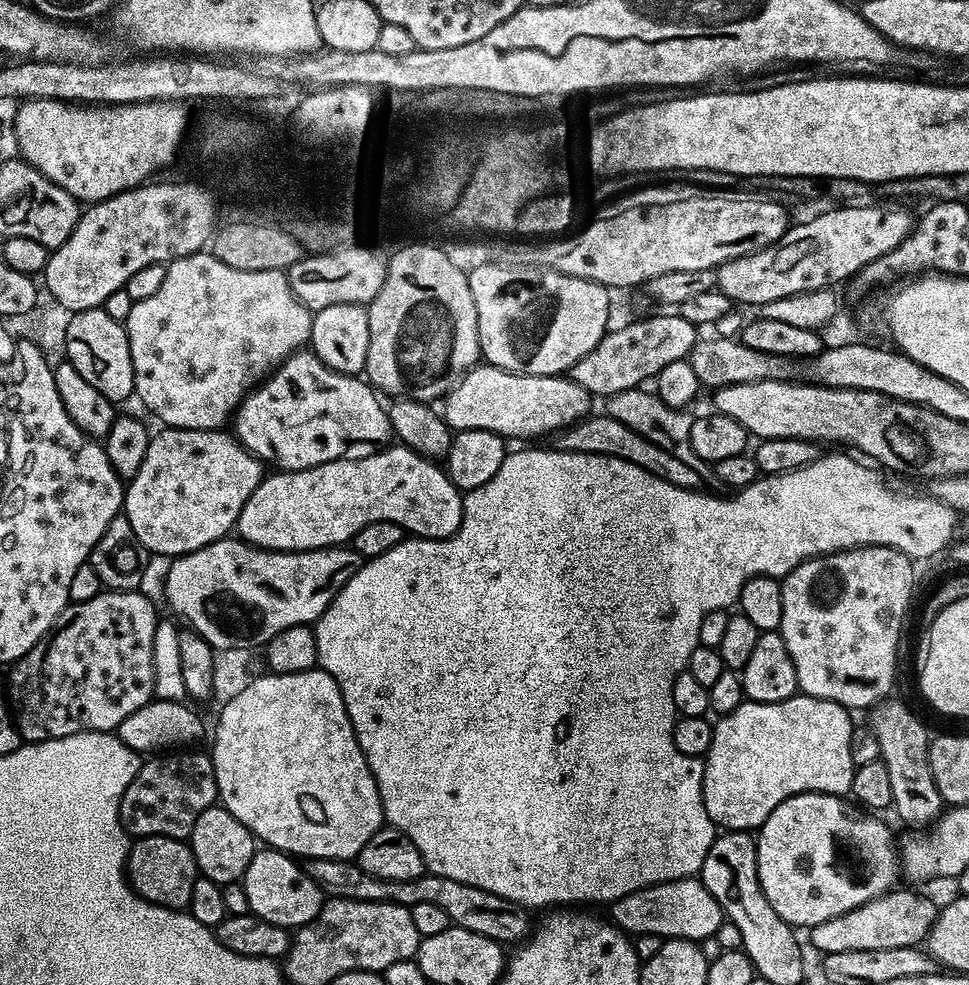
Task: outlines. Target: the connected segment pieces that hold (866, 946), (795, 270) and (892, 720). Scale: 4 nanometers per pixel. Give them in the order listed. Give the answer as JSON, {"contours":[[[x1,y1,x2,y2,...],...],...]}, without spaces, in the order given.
{"contours":[[[889,890,838,918,830,918,830,922,818,922,818,926,807,929,806,940,808,936,809,942,820,954,838,950,894,950,923,945,936,921,938,904,916,892,896,891]],[[892,202,860,204,857,208,832,207,812,222,789,227,782,239,768,248,734,258,715,269,716,288,740,304,769,304,782,298,832,288,856,275,882,254,890,254,912,232,914,219]],[[885,699,871,709,870,727,878,738,880,759,883,760,886,770,890,770,890,786,894,790,894,812,906,823,913,824,913,829,920,830,931,825,942,811,938,786,934,786,928,761,930,731,928,732,927,726,906,705,892,699]]]}

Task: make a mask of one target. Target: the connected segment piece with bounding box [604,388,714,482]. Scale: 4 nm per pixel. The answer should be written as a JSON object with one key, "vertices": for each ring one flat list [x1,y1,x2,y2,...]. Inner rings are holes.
{"vertices":[[631,388,619,391,605,399,605,415,615,418,616,421,630,426,638,434,642,434,648,441,654,442,664,450,670,450,674,458,679,458,686,466,690,466,701,481,708,481,713,475,713,467,705,460,698,458,694,448,690,446,690,428,693,426,693,415,688,414,685,409,674,409,668,407,659,397,651,391,646,392,644,388]]}

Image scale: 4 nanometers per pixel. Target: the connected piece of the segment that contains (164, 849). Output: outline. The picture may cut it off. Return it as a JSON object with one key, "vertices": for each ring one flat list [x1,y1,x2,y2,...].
{"vertices":[[141,836,128,849,128,866,126,869,128,873,128,882,131,884,133,890,142,898,146,898,149,904,161,904,163,908,175,908,177,910,187,909,190,902,190,893,194,891,194,882,198,879,198,869,196,867,196,859,192,853,191,843,183,840,175,840,174,838,166,838,165,836]]}

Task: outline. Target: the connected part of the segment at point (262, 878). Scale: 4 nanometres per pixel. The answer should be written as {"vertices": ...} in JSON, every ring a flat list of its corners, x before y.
{"vertices":[[265,847,255,852,242,883,252,907,251,915,260,916,266,922,274,922,289,930,309,924,326,903,324,893,304,872,303,867,287,852,277,852,274,848]]}

